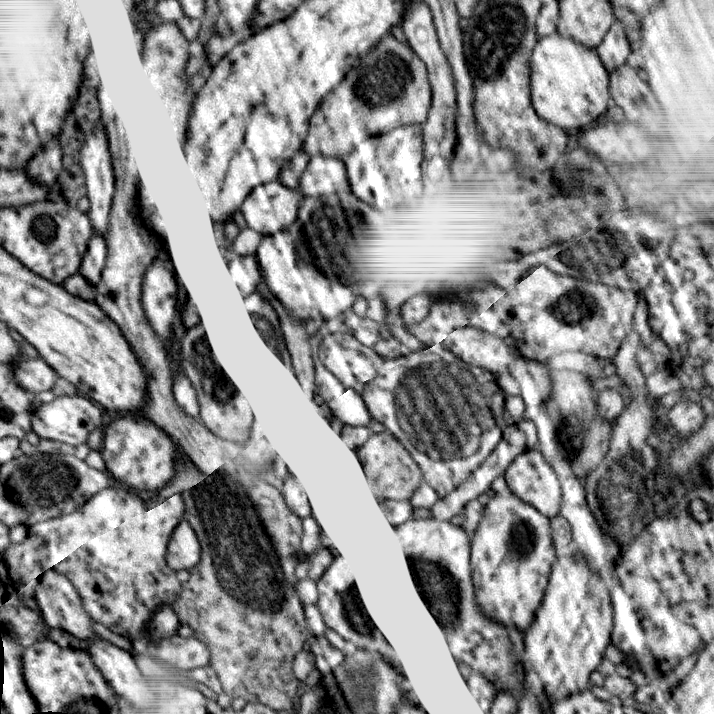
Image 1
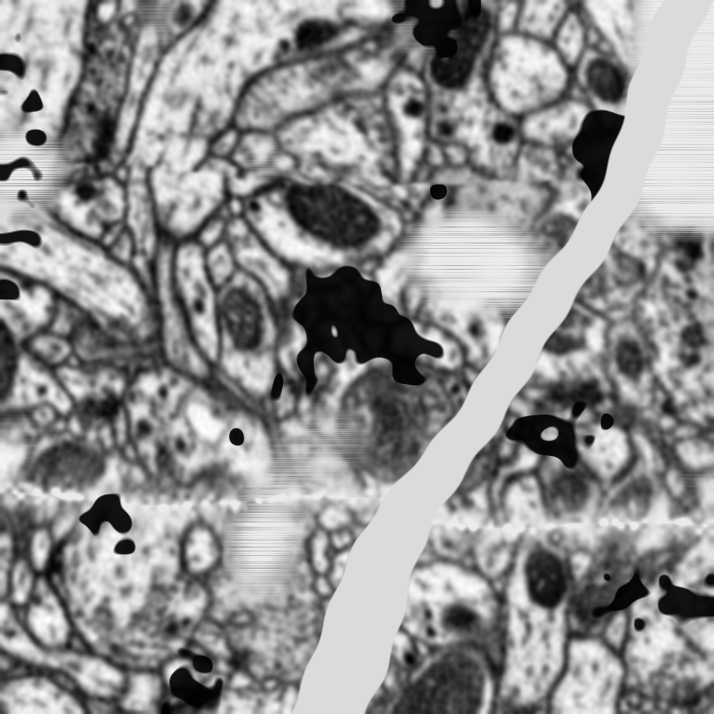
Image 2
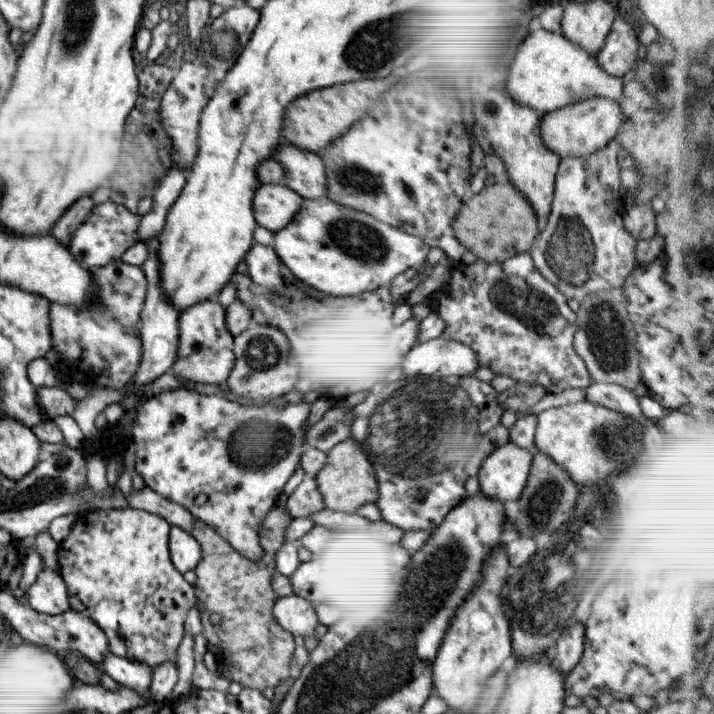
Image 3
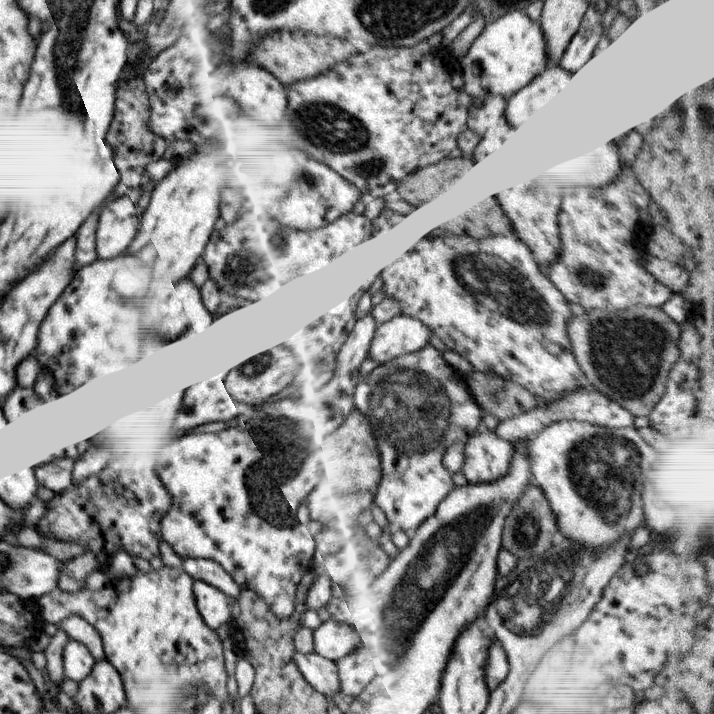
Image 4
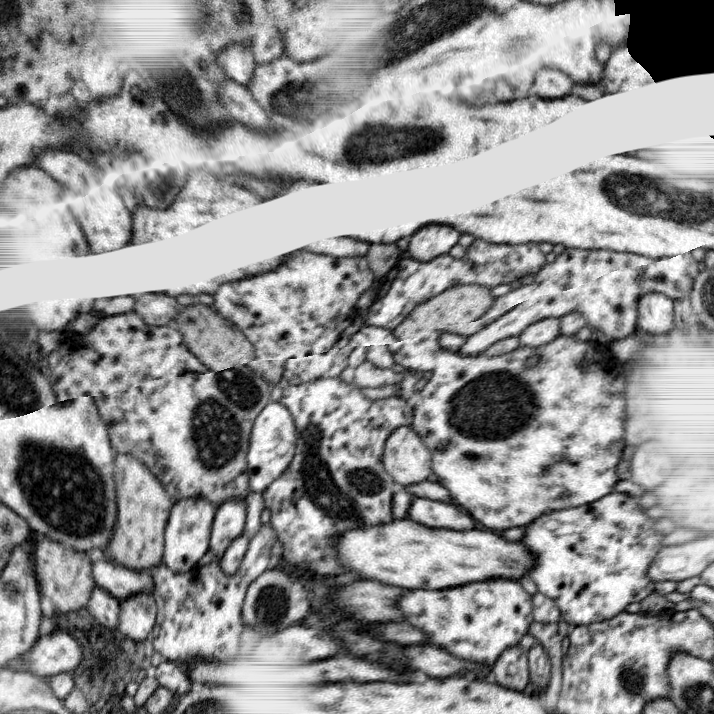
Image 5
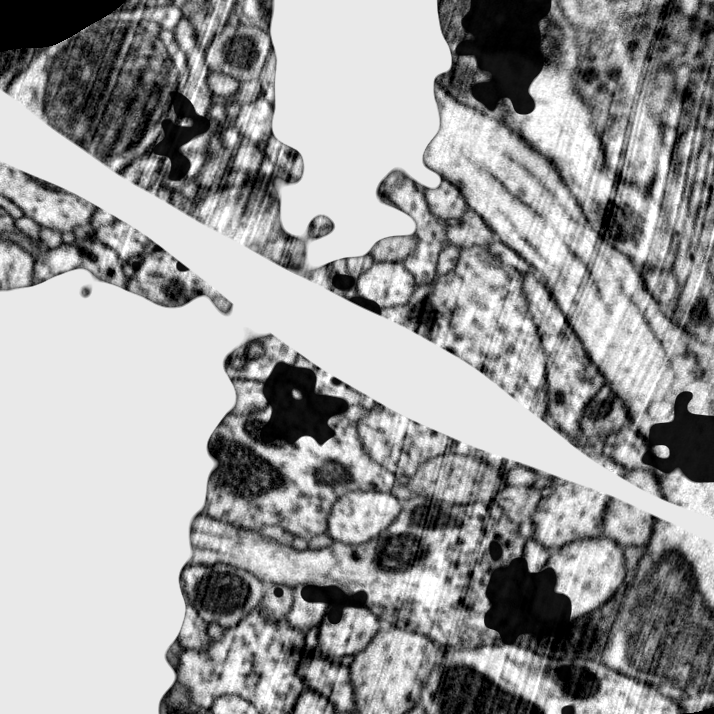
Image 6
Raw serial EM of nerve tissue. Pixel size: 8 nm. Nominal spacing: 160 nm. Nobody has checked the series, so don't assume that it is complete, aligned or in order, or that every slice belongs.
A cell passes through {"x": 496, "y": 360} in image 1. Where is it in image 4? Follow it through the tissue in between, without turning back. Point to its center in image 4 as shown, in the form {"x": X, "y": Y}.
{"x": 401, "y": 334}

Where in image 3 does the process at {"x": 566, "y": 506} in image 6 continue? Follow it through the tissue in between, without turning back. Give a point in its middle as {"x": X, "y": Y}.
{"x": 586, "y": 127}

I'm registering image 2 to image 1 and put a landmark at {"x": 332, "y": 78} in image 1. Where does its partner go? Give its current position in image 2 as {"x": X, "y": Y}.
{"x": 264, "y": 63}

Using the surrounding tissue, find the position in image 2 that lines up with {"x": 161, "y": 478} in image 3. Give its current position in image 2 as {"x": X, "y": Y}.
{"x": 156, "y": 472}

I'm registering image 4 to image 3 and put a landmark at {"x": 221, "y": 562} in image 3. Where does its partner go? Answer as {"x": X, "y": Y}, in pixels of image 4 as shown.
{"x": 247, "y": 617}

